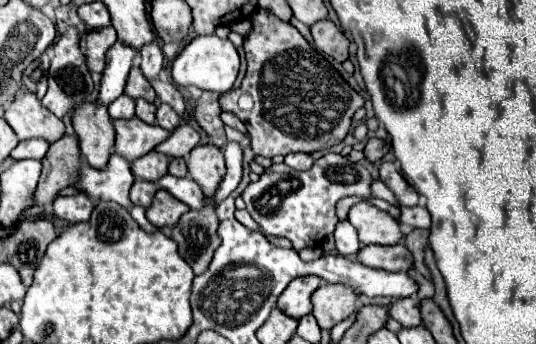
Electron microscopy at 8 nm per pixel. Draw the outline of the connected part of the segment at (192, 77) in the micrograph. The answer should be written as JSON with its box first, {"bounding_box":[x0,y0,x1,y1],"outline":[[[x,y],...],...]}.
{"bounding_box":[172,34,240,92],"outline":[[[210,34],[210,36],[196,36],[180,52],[180,56],[174,60],[174,66],[172,66],[172,78],[178,86],[198,86],[202,90],[228,92],[234,88],[238,70],[240,70],[240,58],[234,44],[228,38],[222,40]]]}

